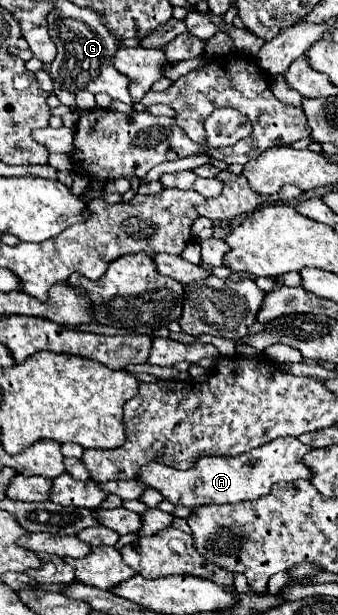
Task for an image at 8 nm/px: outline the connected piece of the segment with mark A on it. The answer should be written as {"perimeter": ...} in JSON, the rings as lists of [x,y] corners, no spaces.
{"perimeter":[[[279,437],[259,449],[237,457],[201,457],[191,469],[175,469],[163,463],[151,463],[141,469],[139,481],[157,489],[167,501],[185,507],[201,507],[209,503],[241,503],[267,495],[273,483],[311,479],[311,469],[303,465],[303,455],[311,447],[303,445],[297,437]]]}

